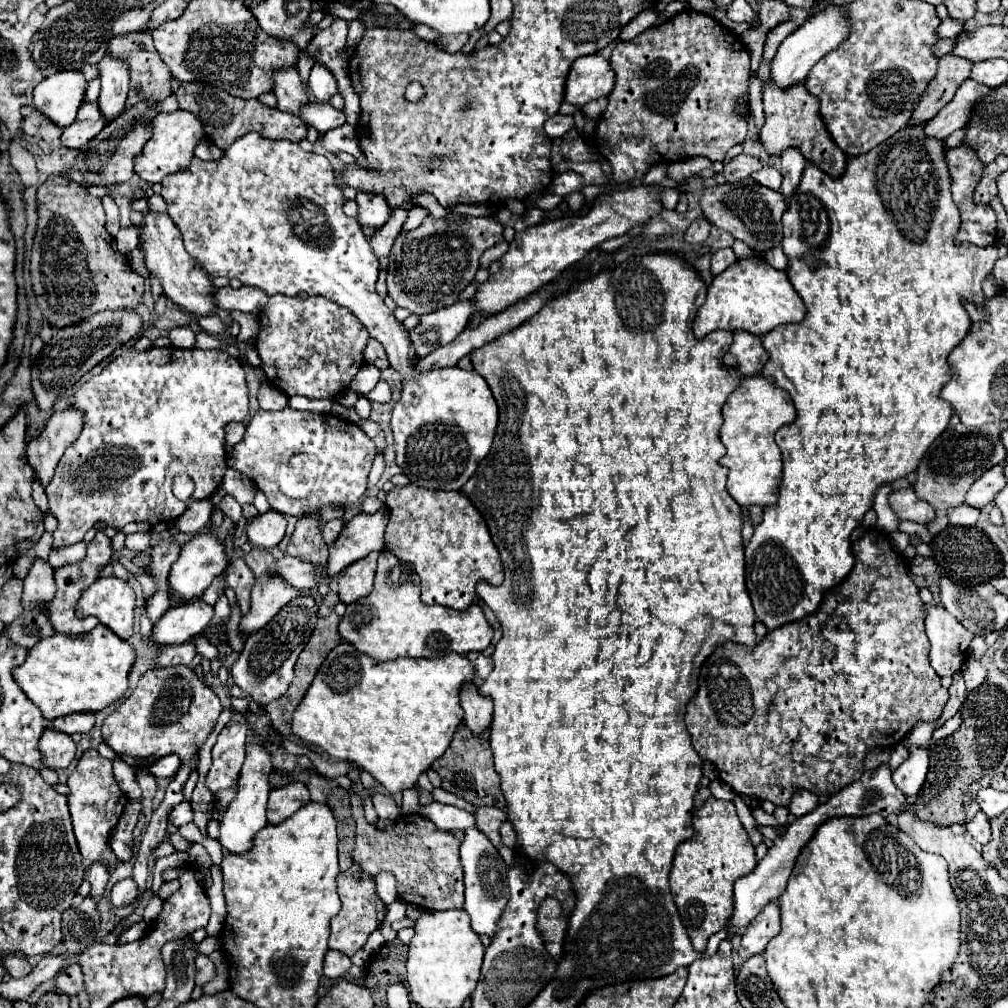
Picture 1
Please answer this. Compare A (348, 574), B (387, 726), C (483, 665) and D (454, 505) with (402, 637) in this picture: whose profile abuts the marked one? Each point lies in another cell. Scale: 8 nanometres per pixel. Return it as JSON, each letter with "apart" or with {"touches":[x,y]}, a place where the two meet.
{"A":{"touches":[373,582]},"B":{"touches":[399,657]},"C":{"touches":[474,651]},"D":{"touches":[419,585]}}

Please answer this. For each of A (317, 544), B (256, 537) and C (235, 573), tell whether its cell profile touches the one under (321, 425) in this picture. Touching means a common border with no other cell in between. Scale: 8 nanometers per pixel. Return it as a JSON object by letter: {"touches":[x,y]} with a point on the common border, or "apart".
{"A":{"touches":[309,512]},"B":{"touches":[278,511]},"C":"apart"}

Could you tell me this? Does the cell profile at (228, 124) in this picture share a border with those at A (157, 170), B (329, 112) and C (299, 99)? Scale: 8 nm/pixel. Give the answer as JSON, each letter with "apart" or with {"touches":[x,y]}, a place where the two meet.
{"A":{"touches":[197,118]},"B":{"touches":[303,121]},"C":{"touches":[287,112]}}

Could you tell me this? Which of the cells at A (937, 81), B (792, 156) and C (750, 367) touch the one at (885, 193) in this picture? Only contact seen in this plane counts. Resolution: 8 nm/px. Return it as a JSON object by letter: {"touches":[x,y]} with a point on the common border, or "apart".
{"A":{"touches":[916,124]},"B":{"touches":[799,182]},"C":{"touches":[766,351]}}

